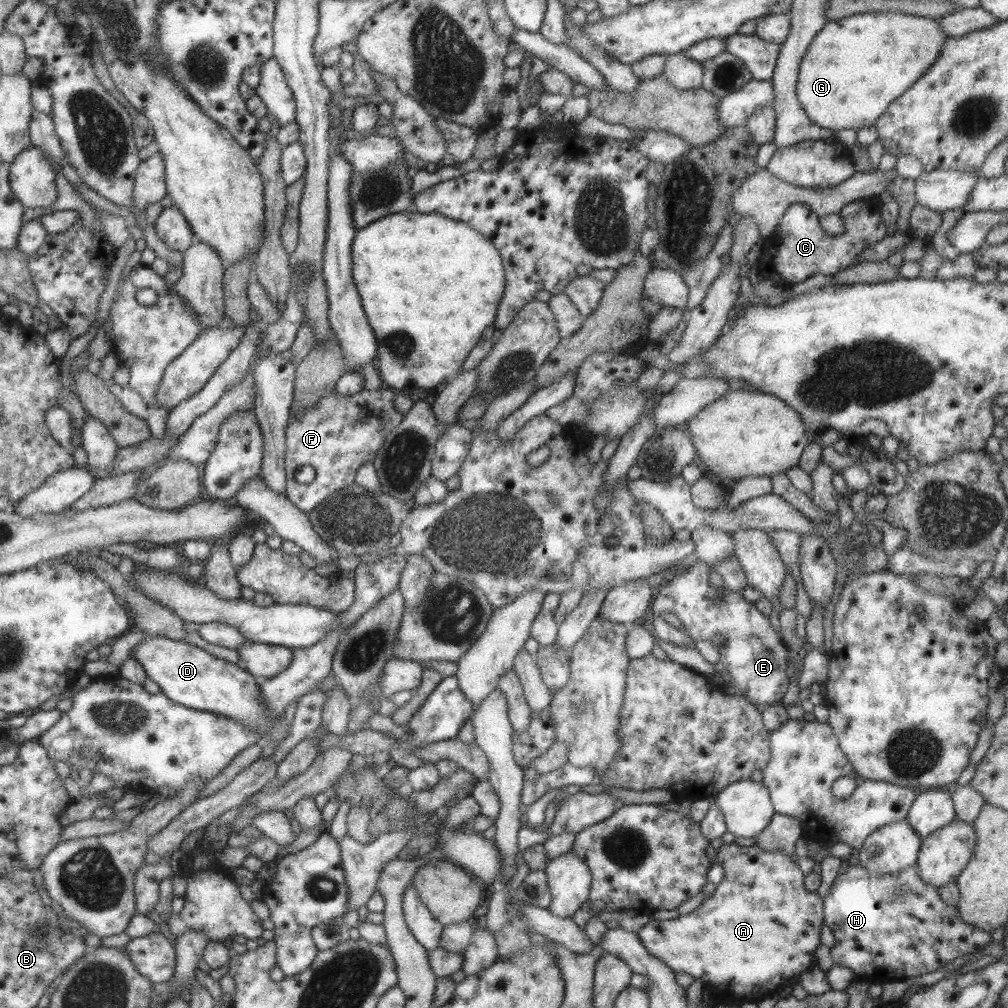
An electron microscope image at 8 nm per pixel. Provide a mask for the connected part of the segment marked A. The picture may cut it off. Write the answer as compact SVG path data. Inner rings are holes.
M734 842L730 844L722 843L716 853L716 863L720 864L723 869L723 878L715 885L714 891L701 901L699 907L687 914L678 915L676 918L670 920L662 918L647 921L646 924L639 928L636 935L639 937L643 948L665 964L665 967L671 969L673 973L687 973L693 979L701 979L704 982L705 988L714 991L714 996L717 996L719 1005L722 1004L720 1001L725 998L727 1004L739 1006L741 1002L761 1000L772 993L776 993L790 978L795 978L795 976L813 967L813 953L819 944L818 931L823 924L822 900L817 896L815 890L813 892L804 890L804 876L801 870L796 863L791 861L790 856L781 852L765 852L754 845L739 846Z

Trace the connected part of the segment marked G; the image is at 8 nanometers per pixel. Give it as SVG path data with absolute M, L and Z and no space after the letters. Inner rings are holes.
M857 13L843 19L828 21L811 40L801 58L796 82L796 98L807 118L821 128L834 132L842 128L857 130L873 125L887 105L901 96L915 80L919 80L930 64L937 60L941 46L949 36L941 33L937 20L911 14Z

